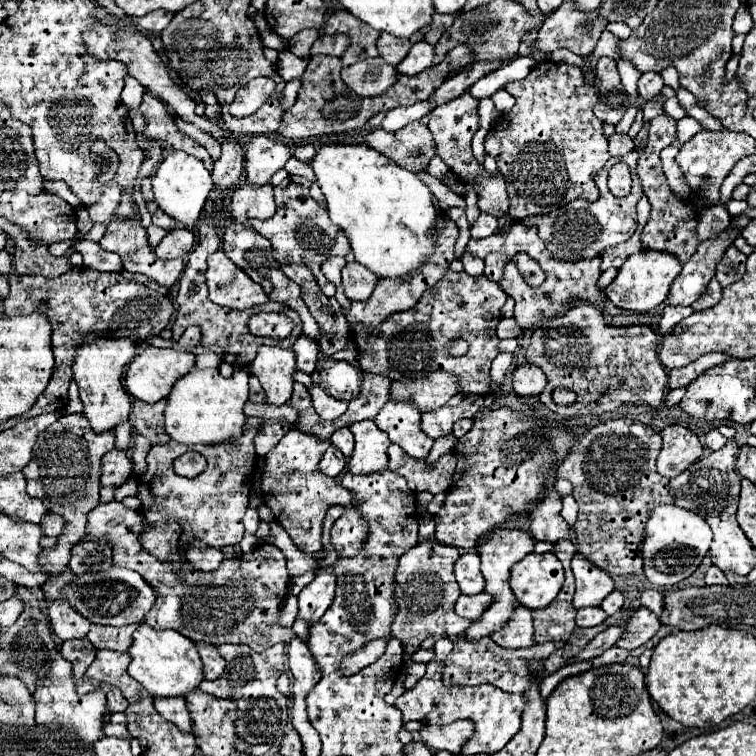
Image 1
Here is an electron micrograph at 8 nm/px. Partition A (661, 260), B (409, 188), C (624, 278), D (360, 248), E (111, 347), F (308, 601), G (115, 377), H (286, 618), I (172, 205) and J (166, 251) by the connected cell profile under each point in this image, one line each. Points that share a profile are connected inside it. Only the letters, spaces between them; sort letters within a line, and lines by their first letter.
A C
B D
E G
F
H
I
J

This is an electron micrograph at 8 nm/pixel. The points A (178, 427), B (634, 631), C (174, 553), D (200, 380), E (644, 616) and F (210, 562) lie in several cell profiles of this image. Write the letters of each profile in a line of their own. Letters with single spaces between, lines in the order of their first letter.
A D
B E
C
F

